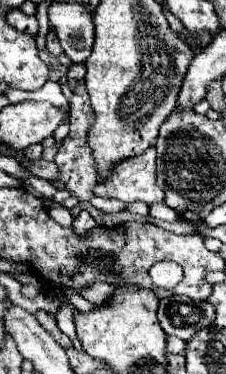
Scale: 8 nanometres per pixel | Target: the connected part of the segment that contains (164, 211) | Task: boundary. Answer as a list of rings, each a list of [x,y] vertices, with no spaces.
[[[157,202],[157,204],[151,204],[149,206],[151,210],[151,216],[159,218],[159,220],[167,220],[167,222],[175,222],[179,216],[175,214],[175,210],[171,210],[169,206],[165,206],[163,202]]]

